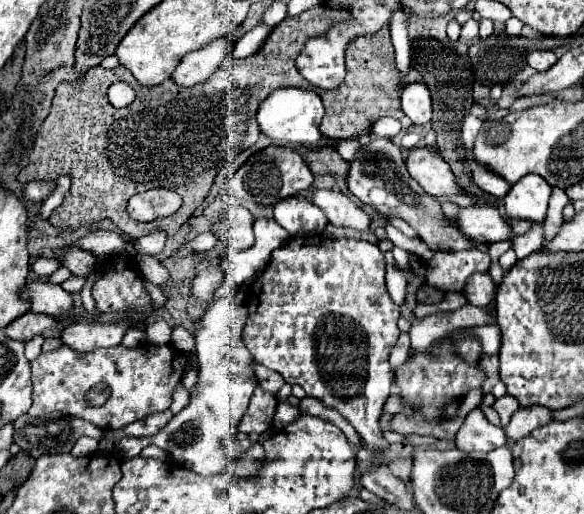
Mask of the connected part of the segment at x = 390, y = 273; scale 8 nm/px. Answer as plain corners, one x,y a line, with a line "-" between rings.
386,253
386,263
388,263
388,271
386,271
386,287
390,297
394,299
394,303
398,307
402,307
406,303
406,277
400,269
392,267
392,253

